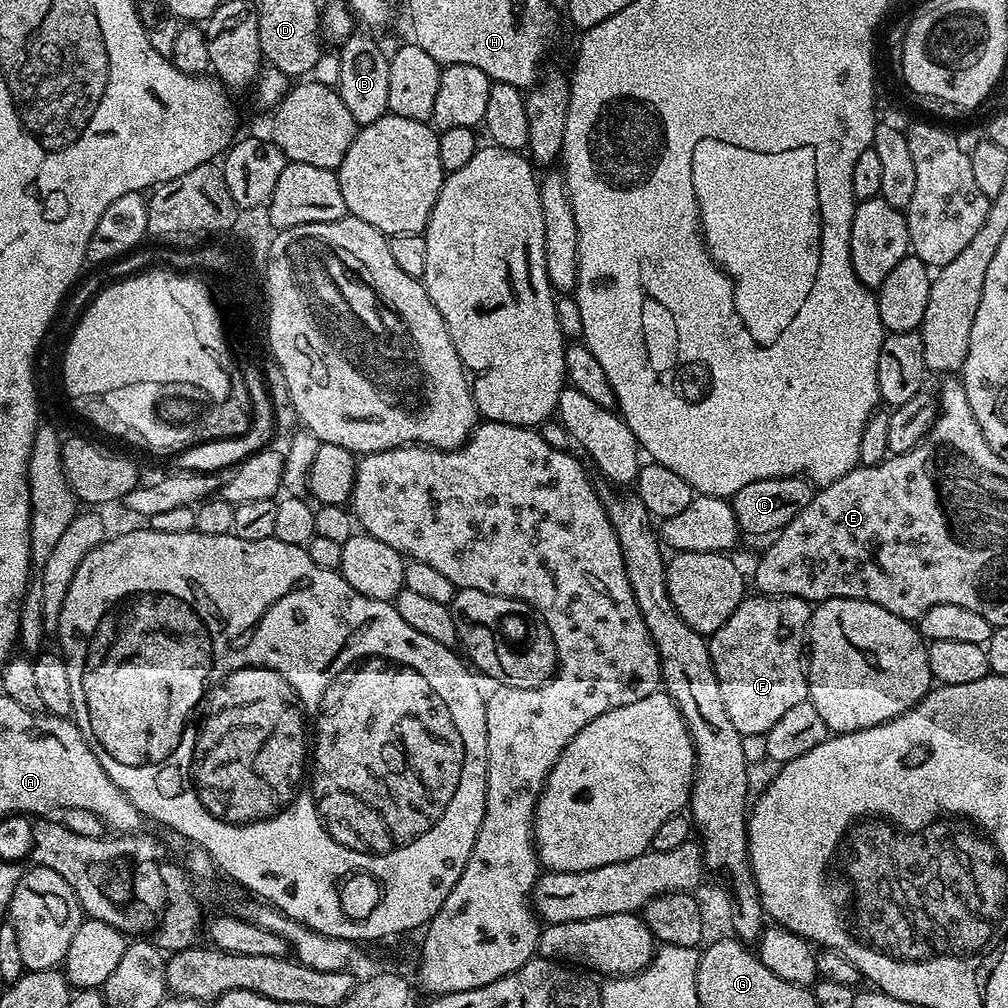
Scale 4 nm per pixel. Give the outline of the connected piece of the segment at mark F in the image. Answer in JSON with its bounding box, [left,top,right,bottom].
[708,594,810,738]

